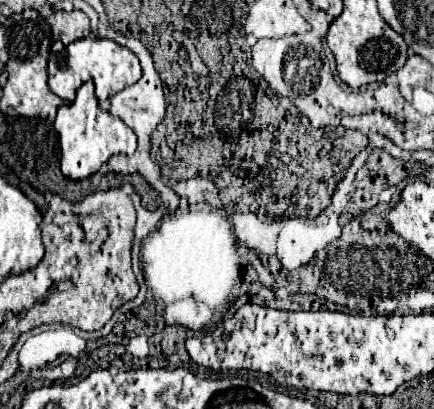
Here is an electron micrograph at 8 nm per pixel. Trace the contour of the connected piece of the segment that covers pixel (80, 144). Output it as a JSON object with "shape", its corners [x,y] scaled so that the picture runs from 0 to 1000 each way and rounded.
{"shape":[[[196,200],[177,220],[177,235],[164,254],[145,254],[131,269],[127,318],[136,328],[136,357],[141,357],[141,421],[159,440],[205,435],[256,381],[265,381],[265,377],[302,381],[316,362],[311,323],[283,293],[260,289],[251,274],[228,264],[210,200]]]}

